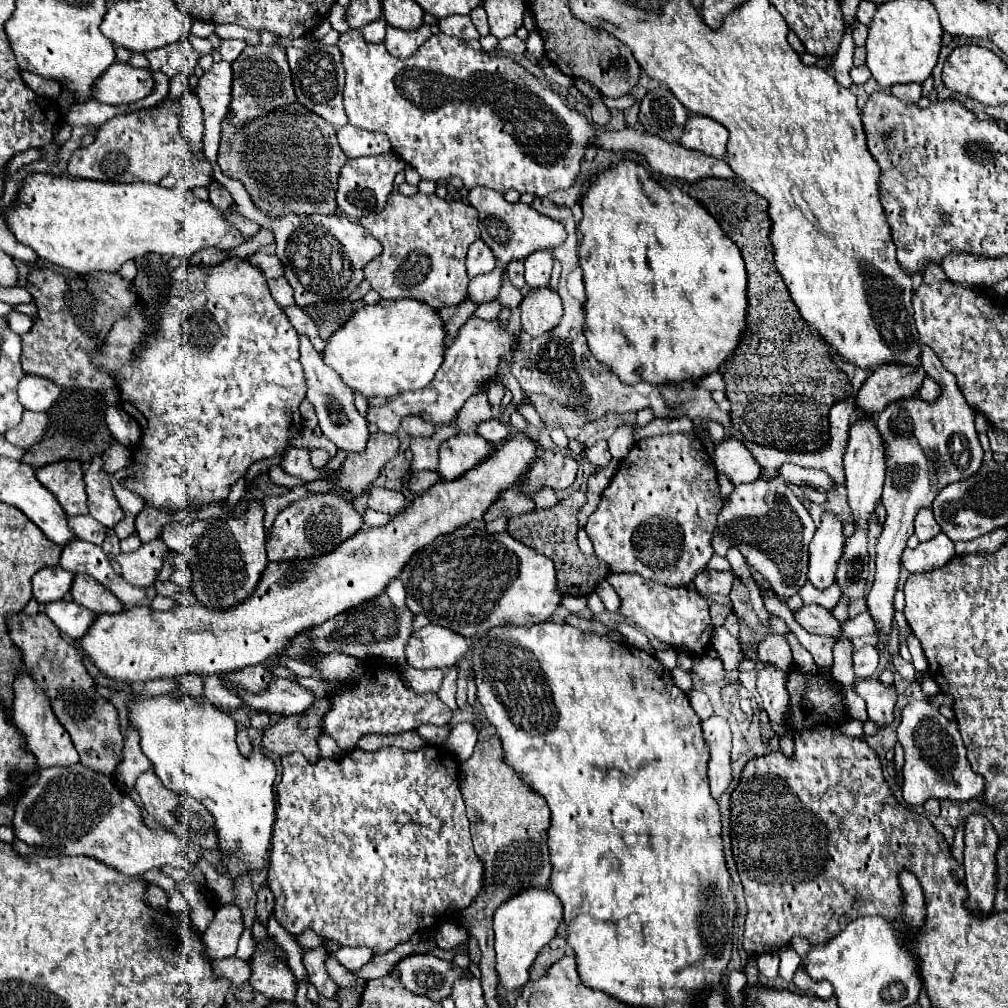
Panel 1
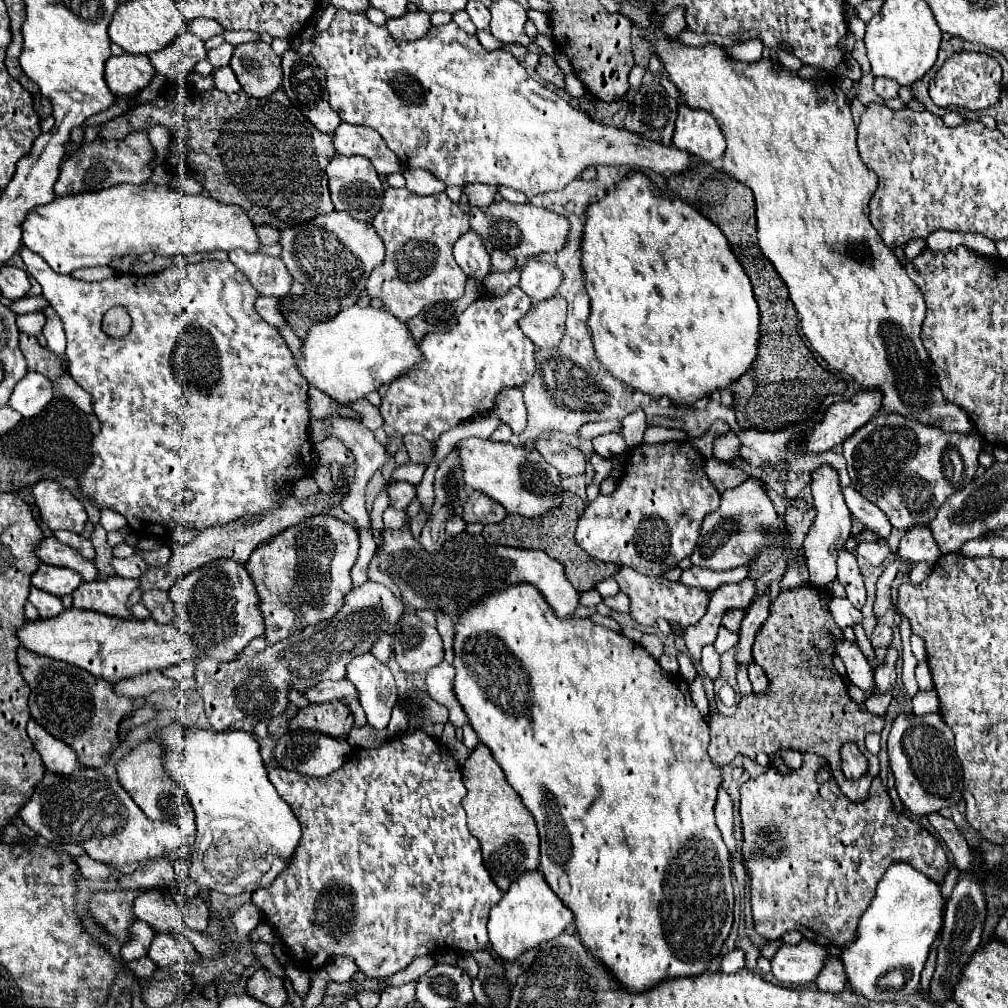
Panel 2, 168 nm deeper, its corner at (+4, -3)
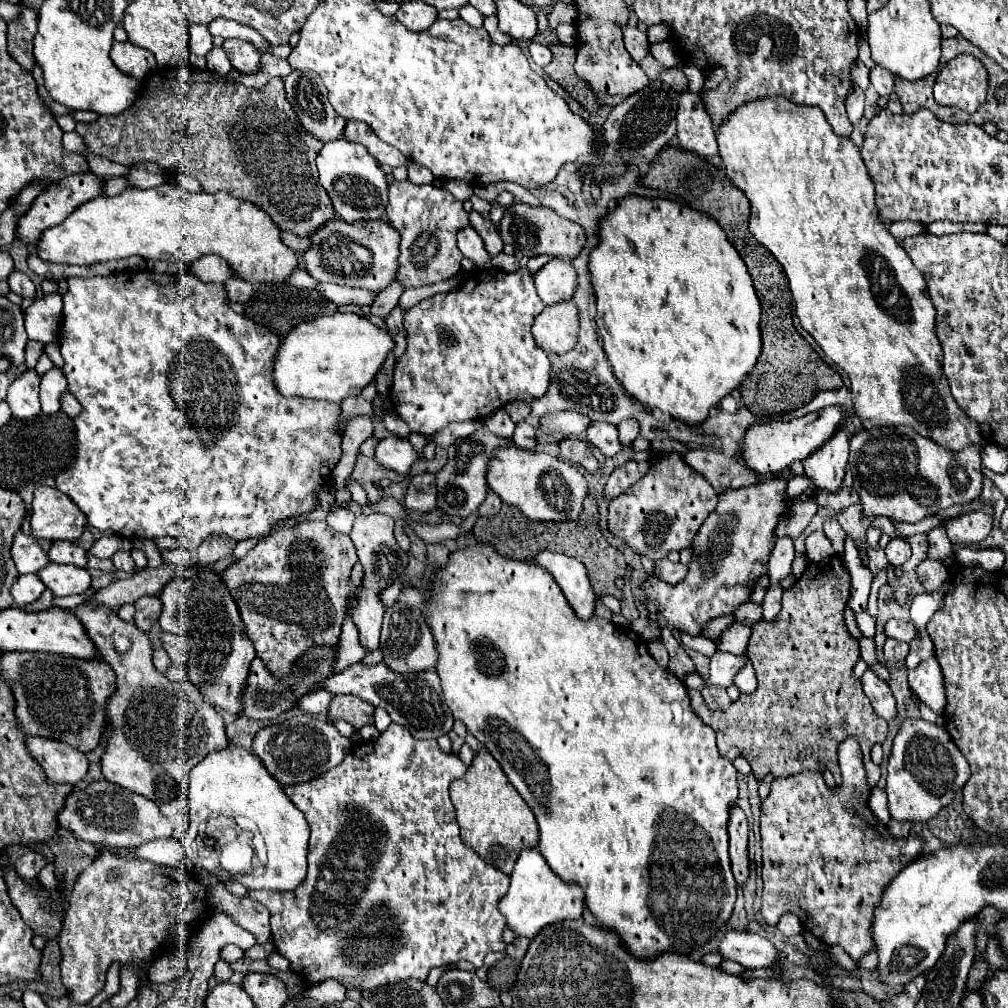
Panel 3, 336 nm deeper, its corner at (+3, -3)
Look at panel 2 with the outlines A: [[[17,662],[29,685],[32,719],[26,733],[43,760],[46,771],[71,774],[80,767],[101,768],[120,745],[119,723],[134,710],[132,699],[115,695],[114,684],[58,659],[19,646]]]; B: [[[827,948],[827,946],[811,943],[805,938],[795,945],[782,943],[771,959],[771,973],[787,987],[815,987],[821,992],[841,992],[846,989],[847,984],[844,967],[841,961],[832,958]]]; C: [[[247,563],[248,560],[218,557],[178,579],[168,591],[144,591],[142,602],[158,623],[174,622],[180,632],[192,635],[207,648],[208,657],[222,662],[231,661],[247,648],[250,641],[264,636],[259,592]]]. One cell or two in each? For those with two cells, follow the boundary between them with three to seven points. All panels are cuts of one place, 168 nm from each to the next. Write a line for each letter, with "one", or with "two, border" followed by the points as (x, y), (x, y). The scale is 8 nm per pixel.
A: two, border (32, 718), (52, 736), (68, 744), (74, 750), (81, 766)
B: two, border (831, 958), (824, 964), (814, 979), (813, 986)
C: two, border (168, 591), (167, 593), (177, 612), (174, 621)

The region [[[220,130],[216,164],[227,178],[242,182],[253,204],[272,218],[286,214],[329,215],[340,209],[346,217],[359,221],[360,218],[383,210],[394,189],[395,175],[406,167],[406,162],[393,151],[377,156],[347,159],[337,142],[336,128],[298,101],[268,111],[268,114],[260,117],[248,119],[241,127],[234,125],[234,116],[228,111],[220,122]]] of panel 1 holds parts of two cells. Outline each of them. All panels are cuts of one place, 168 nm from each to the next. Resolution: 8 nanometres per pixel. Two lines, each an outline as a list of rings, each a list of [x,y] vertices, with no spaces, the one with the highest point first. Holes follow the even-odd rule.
[[[295,101],[237,127],[228,111],[220,130],[216,164],[227,178],[245,185],[253,204],[267,217],[329,215],[338,210],[338,174],[348,159],[337,142],[336,128],[318,114]]]
[[[393,151],[377,156],[348,159],[338,174],[336,193],[338,209],[354,221],[359,221],[360,218],[367,217],[369,214],[379,213],[394,189],[395,175],[402,172],[405,167],[406,162]]]

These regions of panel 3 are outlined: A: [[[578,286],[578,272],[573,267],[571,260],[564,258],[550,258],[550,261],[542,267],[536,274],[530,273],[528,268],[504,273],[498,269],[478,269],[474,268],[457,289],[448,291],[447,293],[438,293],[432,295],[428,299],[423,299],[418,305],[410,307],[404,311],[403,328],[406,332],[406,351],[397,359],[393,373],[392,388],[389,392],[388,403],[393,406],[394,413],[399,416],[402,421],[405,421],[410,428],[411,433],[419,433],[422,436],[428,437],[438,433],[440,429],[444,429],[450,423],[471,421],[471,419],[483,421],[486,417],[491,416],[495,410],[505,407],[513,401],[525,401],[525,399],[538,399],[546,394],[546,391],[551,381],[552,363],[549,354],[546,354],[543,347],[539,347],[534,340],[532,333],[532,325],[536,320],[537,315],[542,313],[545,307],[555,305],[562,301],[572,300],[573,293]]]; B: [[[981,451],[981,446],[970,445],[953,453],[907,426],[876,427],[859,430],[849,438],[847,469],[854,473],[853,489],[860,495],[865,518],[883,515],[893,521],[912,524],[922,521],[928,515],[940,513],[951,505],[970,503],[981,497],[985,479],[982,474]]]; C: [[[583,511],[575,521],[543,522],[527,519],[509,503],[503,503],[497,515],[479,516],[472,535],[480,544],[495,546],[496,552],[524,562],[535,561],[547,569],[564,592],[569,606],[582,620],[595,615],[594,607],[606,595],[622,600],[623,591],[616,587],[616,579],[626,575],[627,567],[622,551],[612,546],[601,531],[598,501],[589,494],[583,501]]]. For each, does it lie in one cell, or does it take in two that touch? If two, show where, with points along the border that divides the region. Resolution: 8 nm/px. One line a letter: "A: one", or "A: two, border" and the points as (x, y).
A: two, border (533, 274), (532, 279), (537, 296), (546, 306)
B: one
C: two, border (534, 560), (541, 550), (546, 549), (575, 557), (587, 570), (592, 590), (598, 598)

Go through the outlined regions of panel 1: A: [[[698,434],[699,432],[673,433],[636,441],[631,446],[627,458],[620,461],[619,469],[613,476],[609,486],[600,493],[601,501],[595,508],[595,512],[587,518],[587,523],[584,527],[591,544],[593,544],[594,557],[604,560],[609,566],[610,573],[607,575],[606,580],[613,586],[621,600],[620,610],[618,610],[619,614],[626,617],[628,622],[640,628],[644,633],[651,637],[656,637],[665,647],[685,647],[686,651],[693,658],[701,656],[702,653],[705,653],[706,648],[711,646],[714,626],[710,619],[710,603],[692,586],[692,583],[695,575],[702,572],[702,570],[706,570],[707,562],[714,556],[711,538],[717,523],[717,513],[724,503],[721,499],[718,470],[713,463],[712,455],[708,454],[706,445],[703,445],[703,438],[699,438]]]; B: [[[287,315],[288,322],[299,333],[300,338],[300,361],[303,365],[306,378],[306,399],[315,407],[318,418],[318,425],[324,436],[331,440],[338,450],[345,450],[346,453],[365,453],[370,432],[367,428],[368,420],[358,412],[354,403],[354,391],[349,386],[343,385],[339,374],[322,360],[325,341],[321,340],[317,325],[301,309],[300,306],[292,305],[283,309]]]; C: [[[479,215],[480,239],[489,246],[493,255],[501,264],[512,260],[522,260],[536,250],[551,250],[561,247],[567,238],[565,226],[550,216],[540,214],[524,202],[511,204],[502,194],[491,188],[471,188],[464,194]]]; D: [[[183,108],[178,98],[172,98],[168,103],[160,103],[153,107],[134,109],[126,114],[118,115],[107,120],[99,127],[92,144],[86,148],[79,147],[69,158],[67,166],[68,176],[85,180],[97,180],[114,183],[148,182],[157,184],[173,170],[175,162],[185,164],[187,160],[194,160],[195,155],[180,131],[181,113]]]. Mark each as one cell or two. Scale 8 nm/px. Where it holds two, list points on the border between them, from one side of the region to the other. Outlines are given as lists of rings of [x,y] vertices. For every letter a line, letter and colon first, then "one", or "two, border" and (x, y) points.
A: two, border (610, 573), (636, 572), (646, 579), (659, 581), (667, 585), (691, 585)
B: two, border (299, 334), (302, 333), (321, 355)
C: one
D: one

